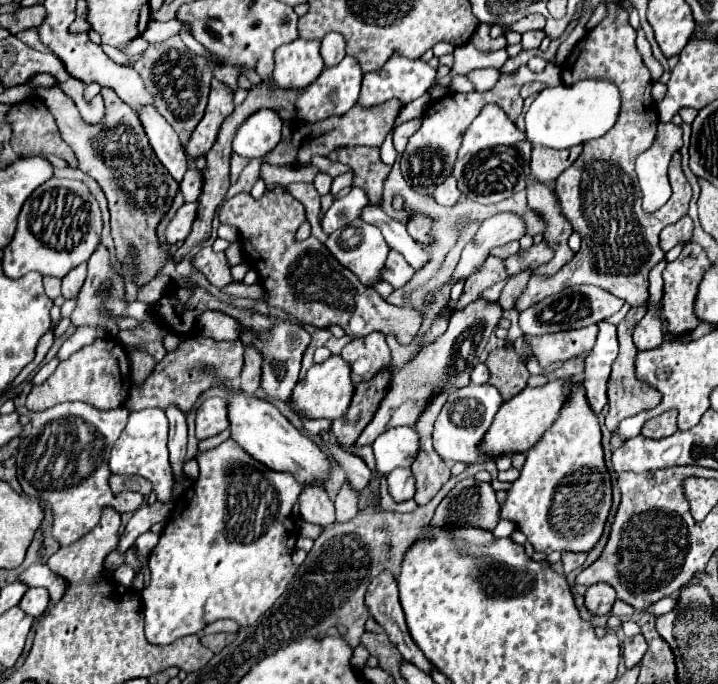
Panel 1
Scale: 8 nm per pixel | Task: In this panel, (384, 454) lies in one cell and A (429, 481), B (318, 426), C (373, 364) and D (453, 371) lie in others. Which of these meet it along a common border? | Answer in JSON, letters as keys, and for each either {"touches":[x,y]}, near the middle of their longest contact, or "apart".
{"A":{"touches":[418,445]},"B":"apart","C":"apart","D":{"touches":[389,428]}}

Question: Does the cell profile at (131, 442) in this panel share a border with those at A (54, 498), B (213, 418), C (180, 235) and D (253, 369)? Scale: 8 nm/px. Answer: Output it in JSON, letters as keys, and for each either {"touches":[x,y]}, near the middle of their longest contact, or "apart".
{"A":{"touches":[119,434]},"B":"apart","C":"apart","D":"apart"}

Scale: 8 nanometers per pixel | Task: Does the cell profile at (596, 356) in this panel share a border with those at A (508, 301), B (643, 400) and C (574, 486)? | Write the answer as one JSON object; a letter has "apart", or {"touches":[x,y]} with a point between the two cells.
{"A":"apart","B":{"touches":[612,363]},"C":{"touches":[587,397]}}

